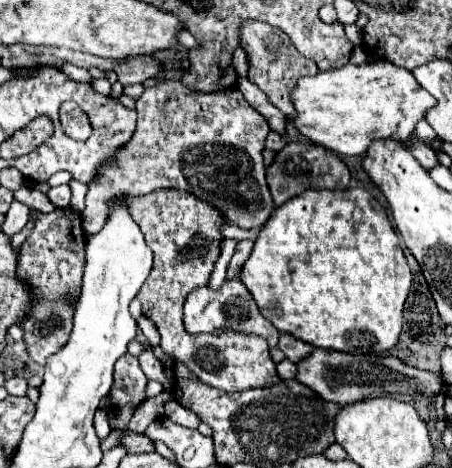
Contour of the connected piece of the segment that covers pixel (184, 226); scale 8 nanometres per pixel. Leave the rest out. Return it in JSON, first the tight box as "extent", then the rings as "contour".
{"extent":[126,190,280,392],"contour":[[[156,190],[144,198],[126,196],[126,200],[130,214],[138,222],[144,238],[148,238],[150,250],[154,252],[152,272],[136,298],[142,304],[142,314],[156,324],[162,336],[160,348],[176,356],[178,362],[186,364],[202,382],[226,392],[242,392],[278,384],[280,376],[262,336],[242,334],[230,328],[196,336],[188,336],[184,332],[182,306],[186,302],[186,294],[208,282],[220,256],[220,228],[226,224],[222,214],[182,190]]]}

